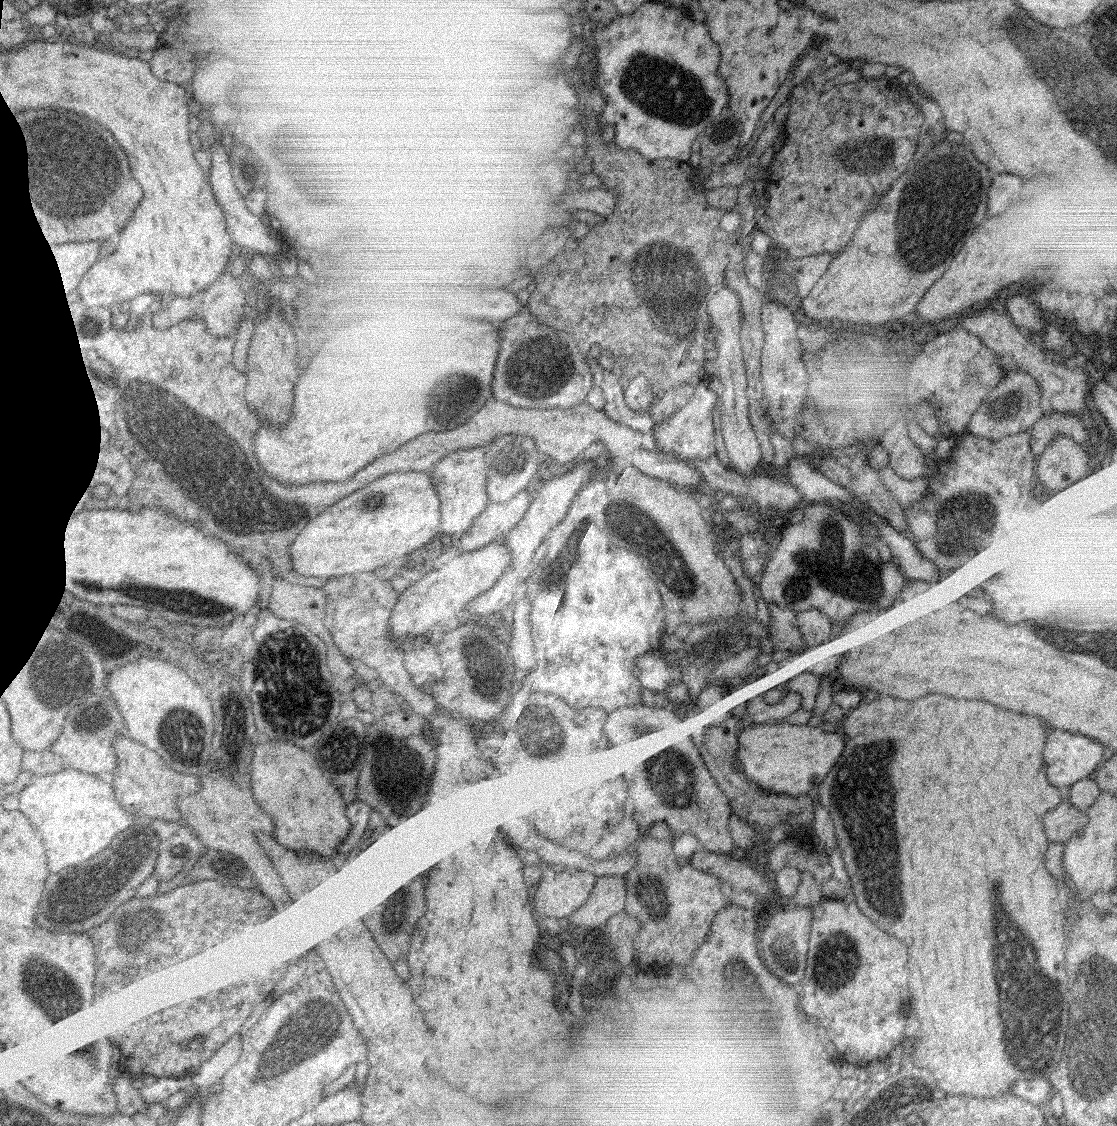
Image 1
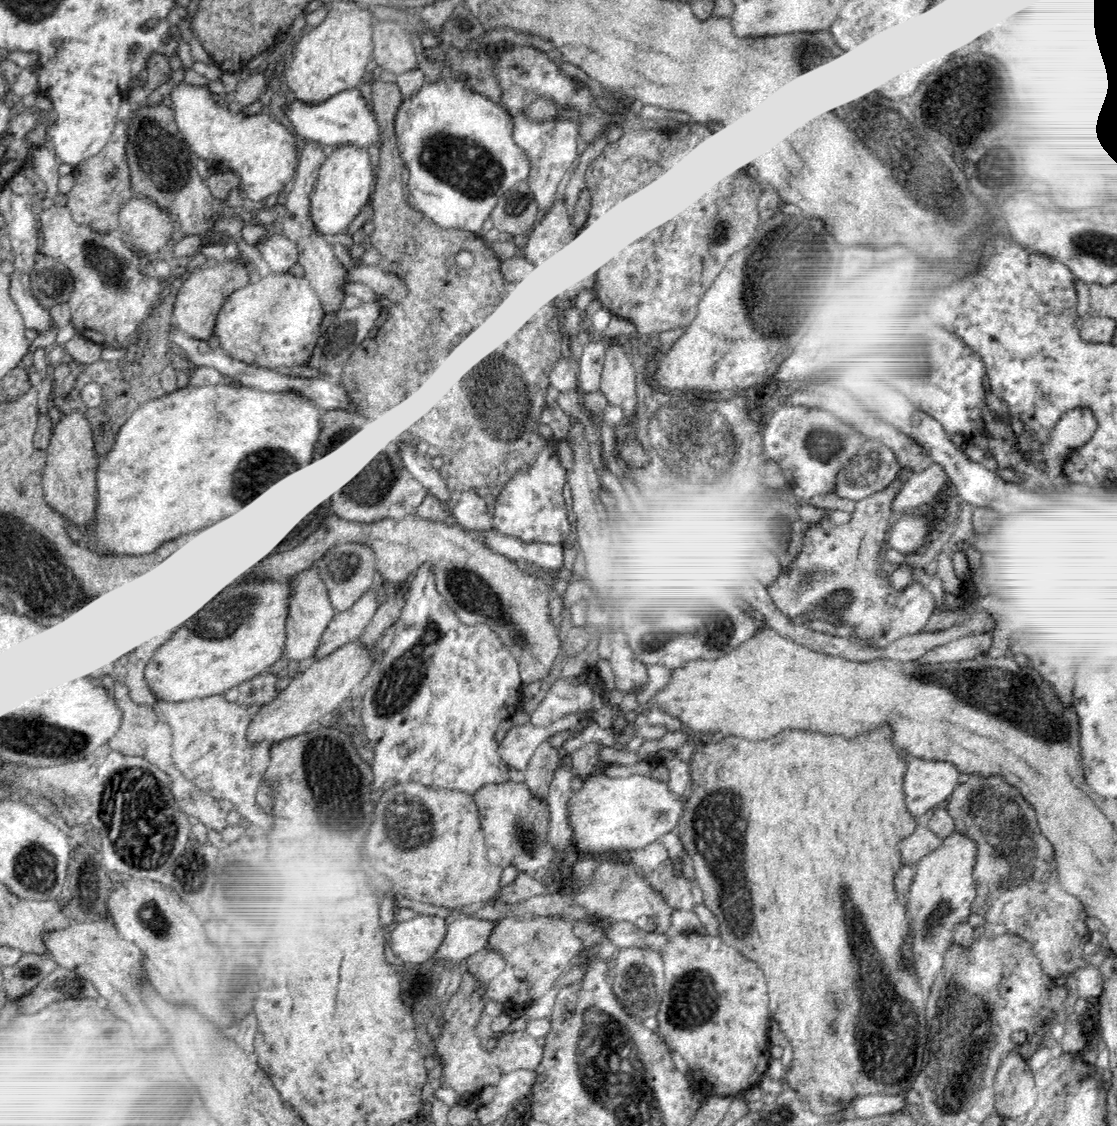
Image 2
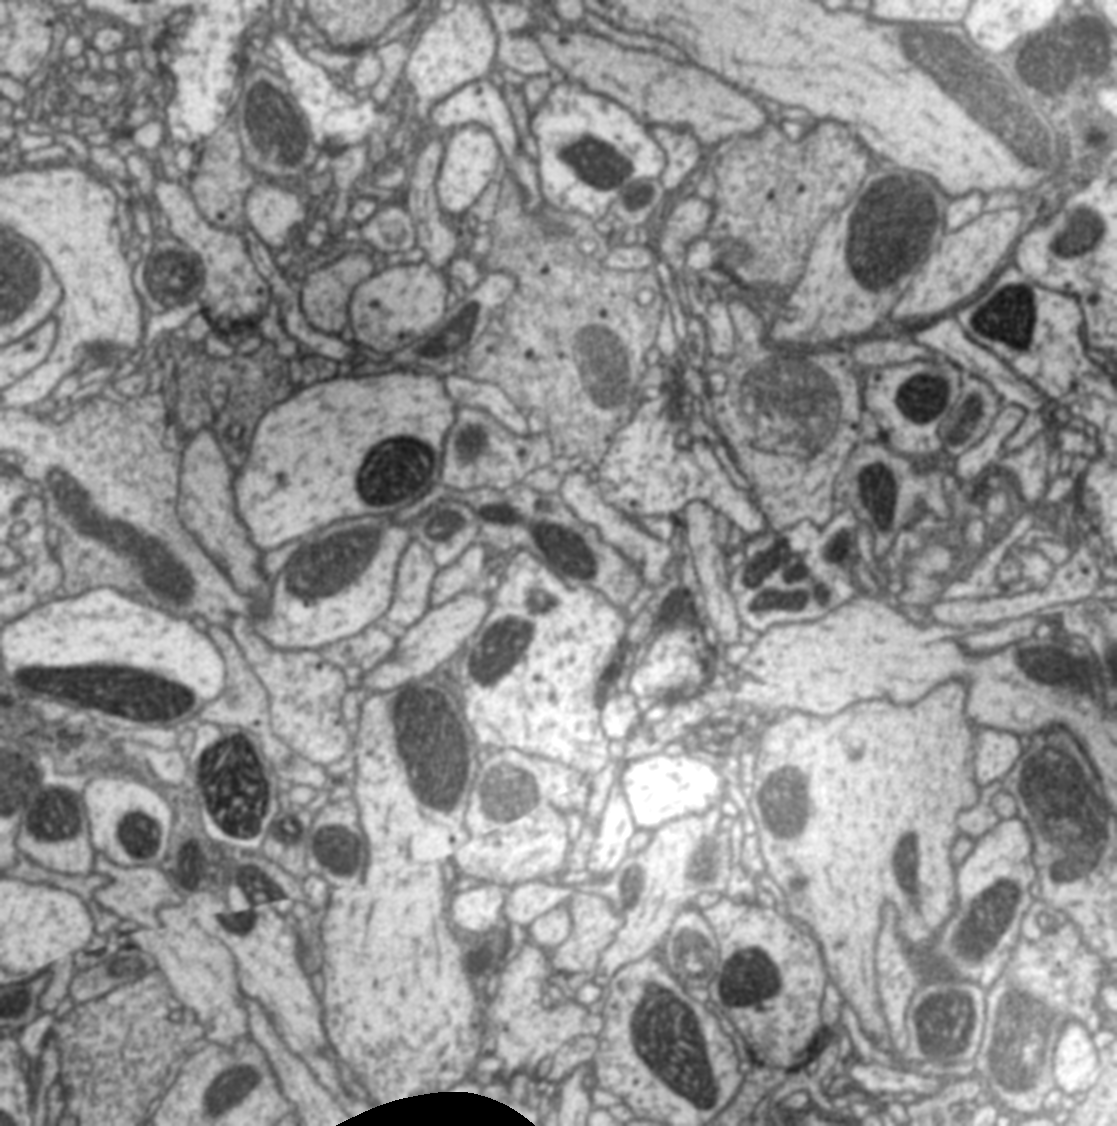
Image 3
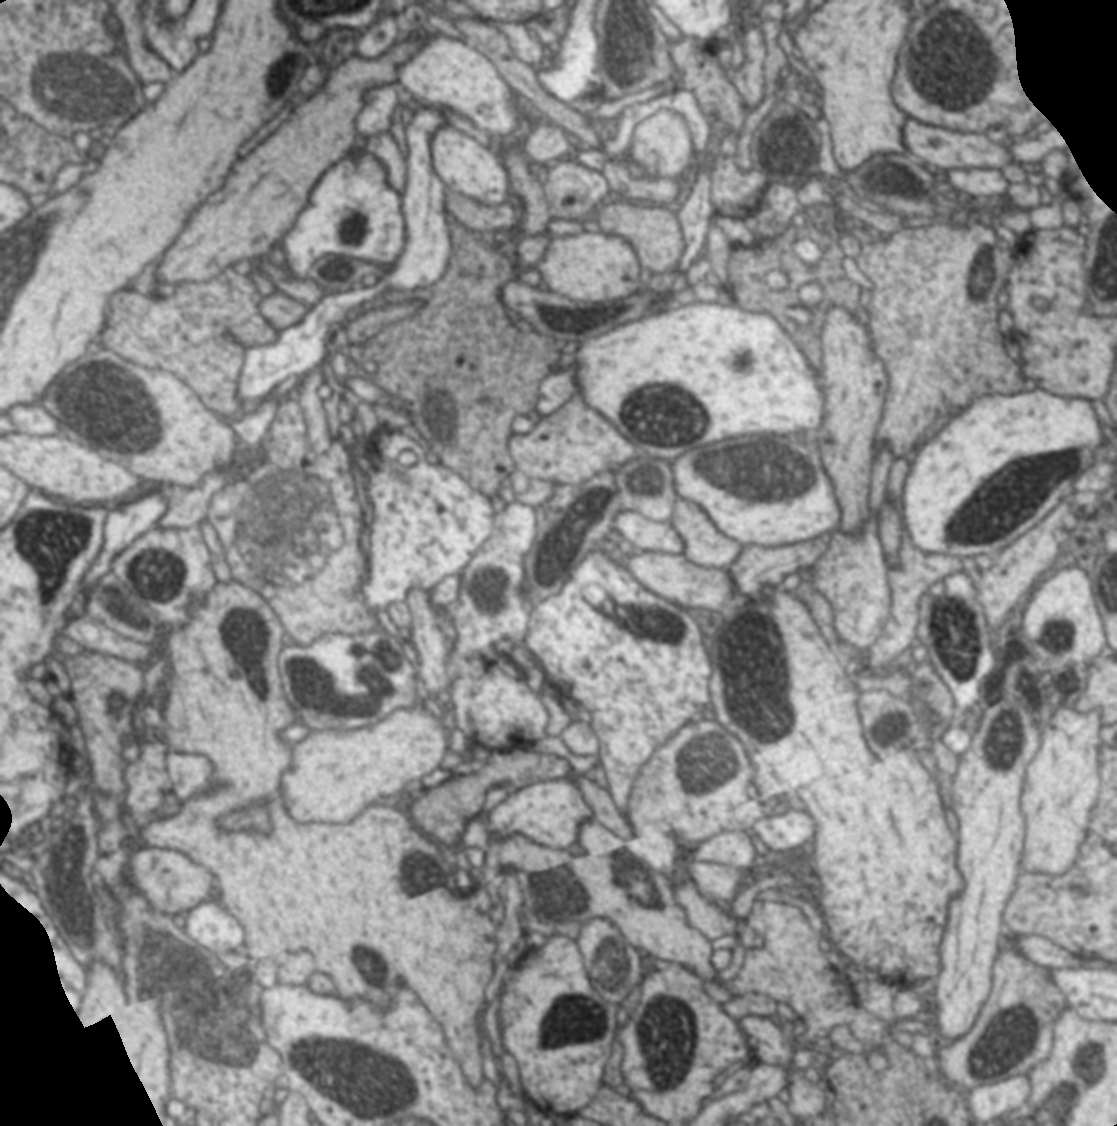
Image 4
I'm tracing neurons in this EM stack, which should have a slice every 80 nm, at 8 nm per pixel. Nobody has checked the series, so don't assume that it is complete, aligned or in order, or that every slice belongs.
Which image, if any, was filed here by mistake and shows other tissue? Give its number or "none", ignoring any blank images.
none

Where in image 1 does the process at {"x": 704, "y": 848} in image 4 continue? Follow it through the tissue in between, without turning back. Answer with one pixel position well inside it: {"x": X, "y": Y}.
{"x": 608, "y": 895}

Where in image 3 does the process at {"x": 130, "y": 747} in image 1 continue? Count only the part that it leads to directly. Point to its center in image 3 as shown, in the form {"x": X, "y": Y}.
{"x": 135, "y": 894}

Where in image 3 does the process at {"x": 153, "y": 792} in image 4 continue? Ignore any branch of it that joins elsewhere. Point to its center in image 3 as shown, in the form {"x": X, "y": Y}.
{"x": 1035, "y": 567}

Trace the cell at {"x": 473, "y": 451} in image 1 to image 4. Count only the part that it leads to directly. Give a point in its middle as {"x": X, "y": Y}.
{"x": 705, "y": 545}

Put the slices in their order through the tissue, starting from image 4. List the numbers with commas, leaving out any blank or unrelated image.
4, 3, 2, 1

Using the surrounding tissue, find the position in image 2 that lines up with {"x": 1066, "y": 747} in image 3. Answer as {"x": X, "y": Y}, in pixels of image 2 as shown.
{"x": 1001, "y": 773}

